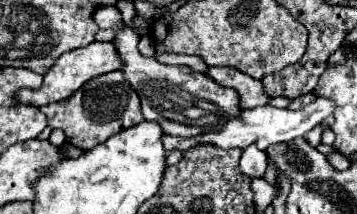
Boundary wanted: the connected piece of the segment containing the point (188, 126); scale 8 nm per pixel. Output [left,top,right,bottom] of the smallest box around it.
[115,27,241,137]

